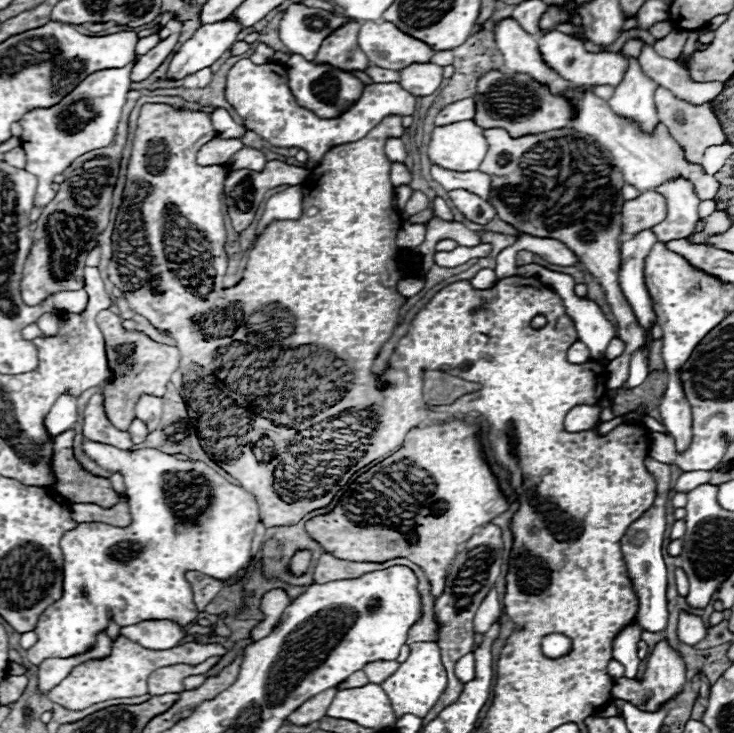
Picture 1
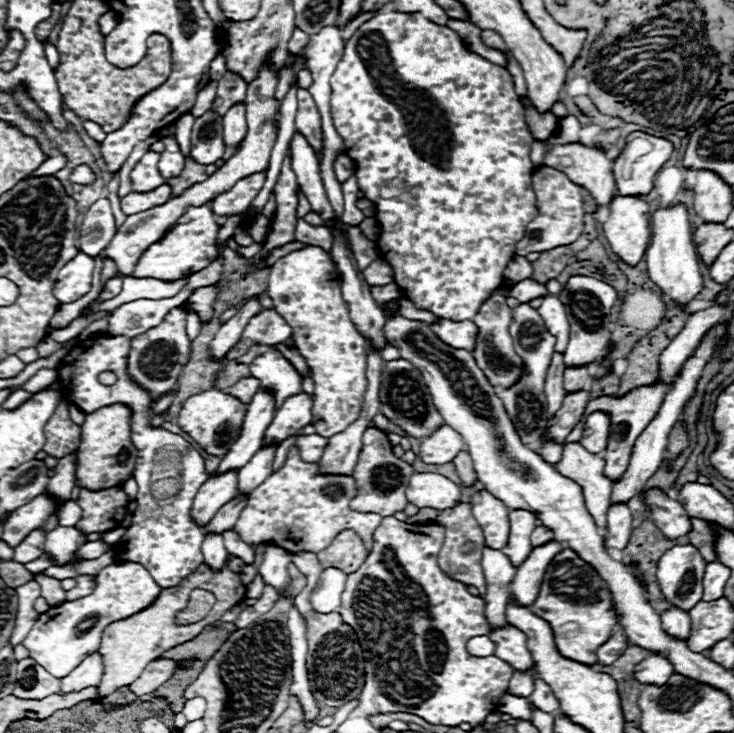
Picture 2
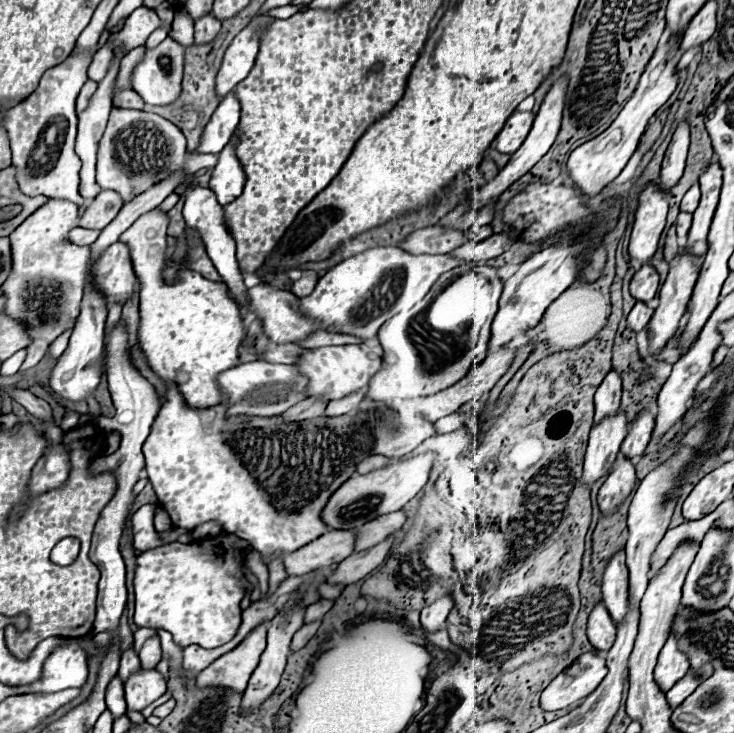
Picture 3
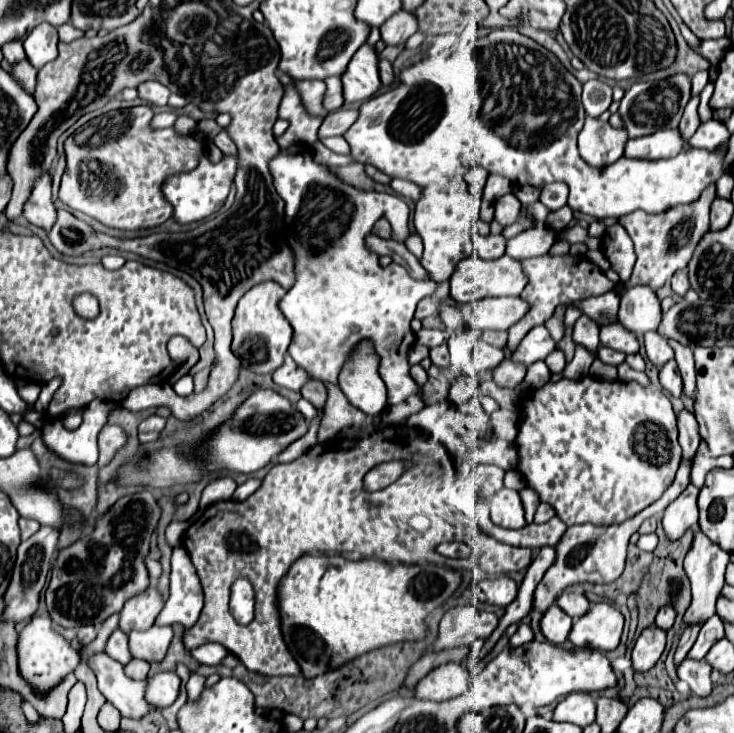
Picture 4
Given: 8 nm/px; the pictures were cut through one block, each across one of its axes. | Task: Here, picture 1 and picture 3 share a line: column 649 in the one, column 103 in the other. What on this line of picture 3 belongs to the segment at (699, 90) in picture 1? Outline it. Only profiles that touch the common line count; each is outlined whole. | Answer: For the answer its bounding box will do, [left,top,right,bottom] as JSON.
[88,42,114,82]

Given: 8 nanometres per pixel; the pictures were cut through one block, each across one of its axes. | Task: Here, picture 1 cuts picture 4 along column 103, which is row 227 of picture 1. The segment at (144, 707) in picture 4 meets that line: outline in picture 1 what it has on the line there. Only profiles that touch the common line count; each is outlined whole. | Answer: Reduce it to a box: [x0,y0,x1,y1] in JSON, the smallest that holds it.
[652,178,700,242]

